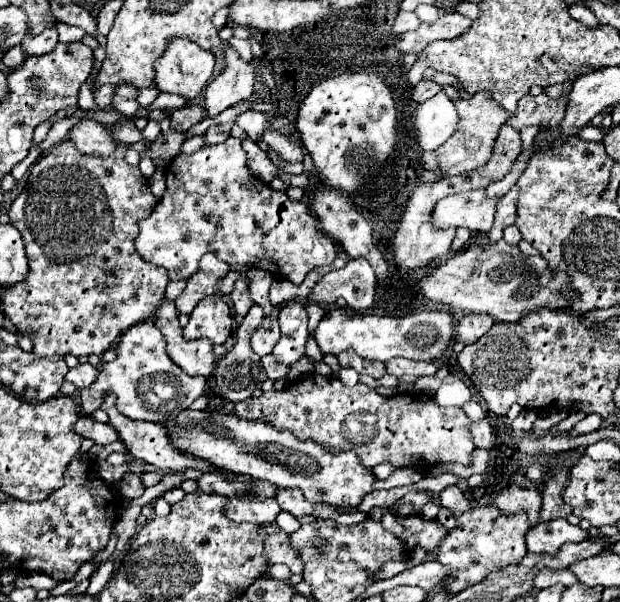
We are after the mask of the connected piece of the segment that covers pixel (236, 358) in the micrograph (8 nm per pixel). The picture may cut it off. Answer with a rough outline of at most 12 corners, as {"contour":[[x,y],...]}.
{"contour":[[253,304],[215,380],[231,402],[261,390],[267,374],[249,338],[265,314]]}

